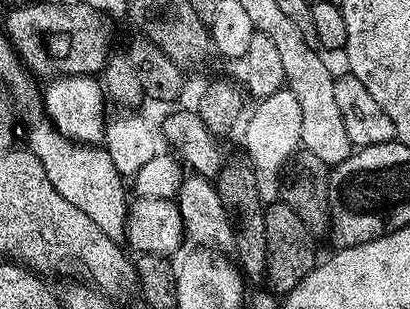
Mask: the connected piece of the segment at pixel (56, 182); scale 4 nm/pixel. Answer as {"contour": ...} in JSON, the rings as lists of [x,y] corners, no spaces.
{"contour":[[[35,102],[29,108],[25,120],[29,123],[28,147],[43,162],[47,170],[47,178],[51,178],[51,186],[71,202],[71,206],[79,206],[103,234],[114,238],[125,235],[125,217],[129,214],[129,204],[125,200],[126,181],[115,170],[111,156],[101,146],[86,146],[84,143],[70,142],[58,133],[49,122],[42,105]]]}

